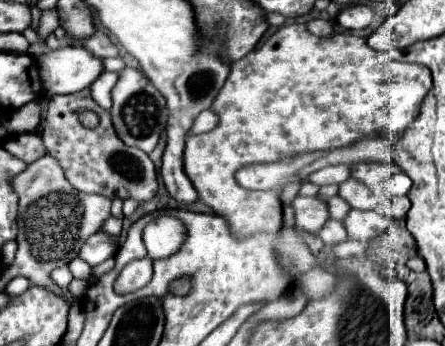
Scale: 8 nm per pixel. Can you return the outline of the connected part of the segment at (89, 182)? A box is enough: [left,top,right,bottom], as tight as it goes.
[42,89,158,201]

